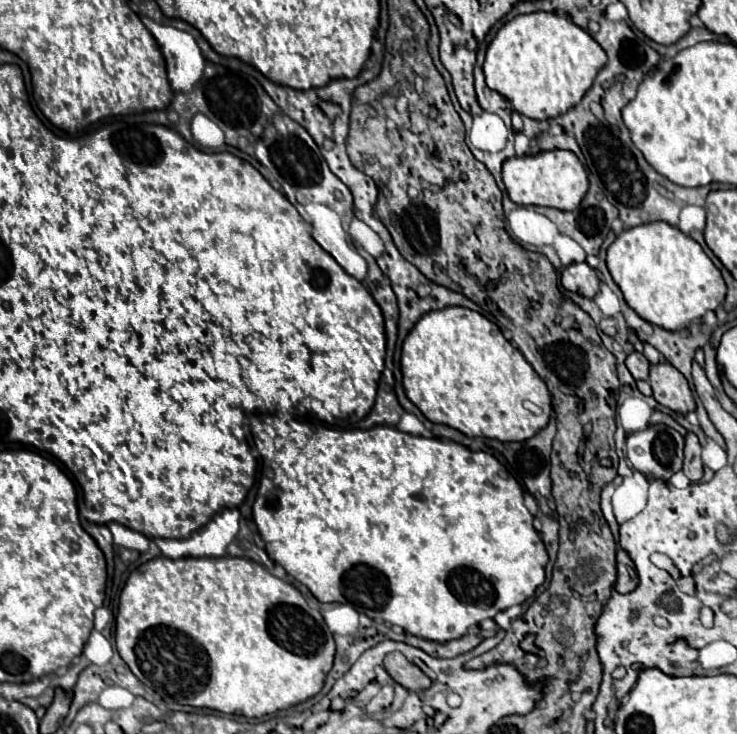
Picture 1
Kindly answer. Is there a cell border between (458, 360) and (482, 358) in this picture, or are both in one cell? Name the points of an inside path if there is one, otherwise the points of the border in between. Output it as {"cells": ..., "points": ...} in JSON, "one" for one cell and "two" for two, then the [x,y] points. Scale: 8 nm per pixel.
{"cells":"one","points":[[470,358]]}

